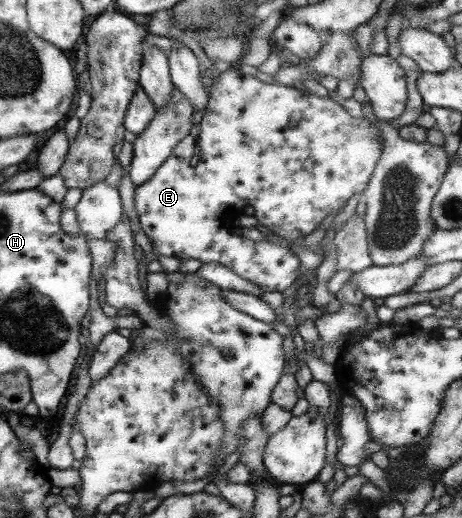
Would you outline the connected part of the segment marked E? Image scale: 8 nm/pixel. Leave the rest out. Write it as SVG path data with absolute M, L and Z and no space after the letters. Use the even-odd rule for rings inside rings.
M236 66L219 73L217 82L212 84L203 112L200 118L201 120L199 119L198 121L200 128L198 139L196 140L190 135L185 136L183 140L180 140L175 145L175 148L173 148L171 154L162 162L161 166L155 170L155 174L134 188L134 209L137 213L137 220L143 230L143 234L150 240L151 246L157 254L173 256L173 258L177 259L195 258L195 260L199 260L201 263L219 262L219 264L223 264L223 266L229 268L237 276L244 278L247 282L251 282L251 284L259 286L263 293L281 293L291 282L295 282L297 278L300 262L296 254L287 243L272 243L269 241L254 242L243 237L241 234L236 234L232 231L232 227L235 226L234 217L241 213L245 207L252 206L254 208L253 216L258 220L258 224L266 226L274 234L287 239L300 238L311 234L320 226L319 223L321 220L327 218L329 214L333 214L336 210L339 210L351 198L351 195L363 191L367 186L368 180L375 169L375 164L384 147L380 132L373 122L364 118L351 117L345 108L328 97L319 97L307 91L281 86L277 83L263 83L255 79L252 75L242 74ZM195 145L200 148L200 157L196 166L191 168L189 166L189 160L191 160L191 156L195 152Z

